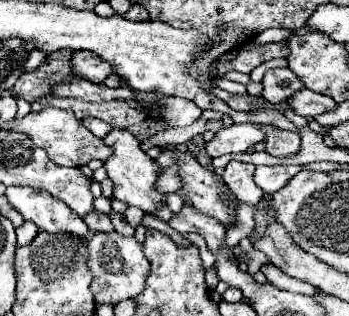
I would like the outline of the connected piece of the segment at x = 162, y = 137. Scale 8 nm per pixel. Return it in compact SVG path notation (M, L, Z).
M204 110L202 117L190 126L181 128L168 128L167 130L157 133L149 139L141 143L140 147L143 151L149 148L158 146L164 147L166 145L176 146L178 144L186 143L195 135L203 134L206 131L206 123L209 120L222 120L223 114L219 111Z

